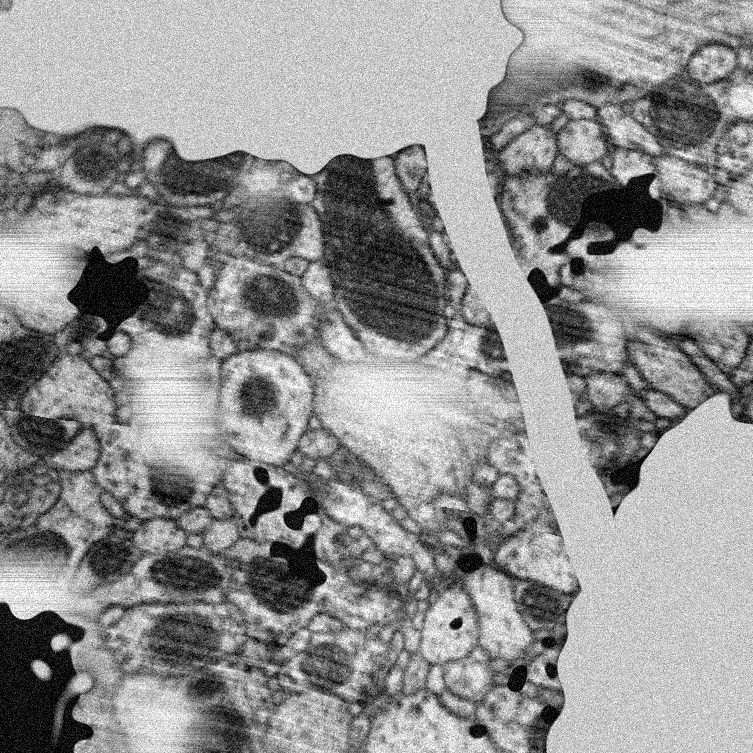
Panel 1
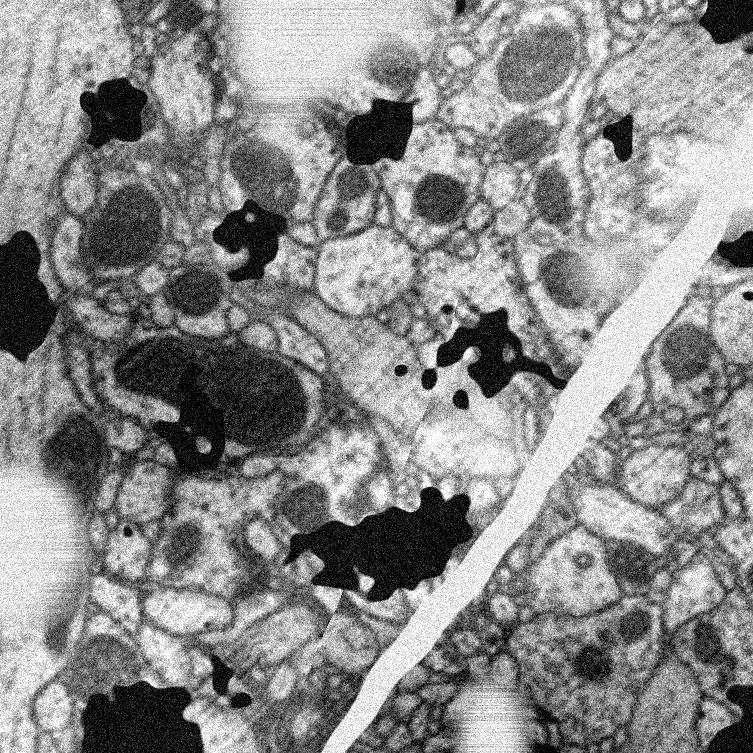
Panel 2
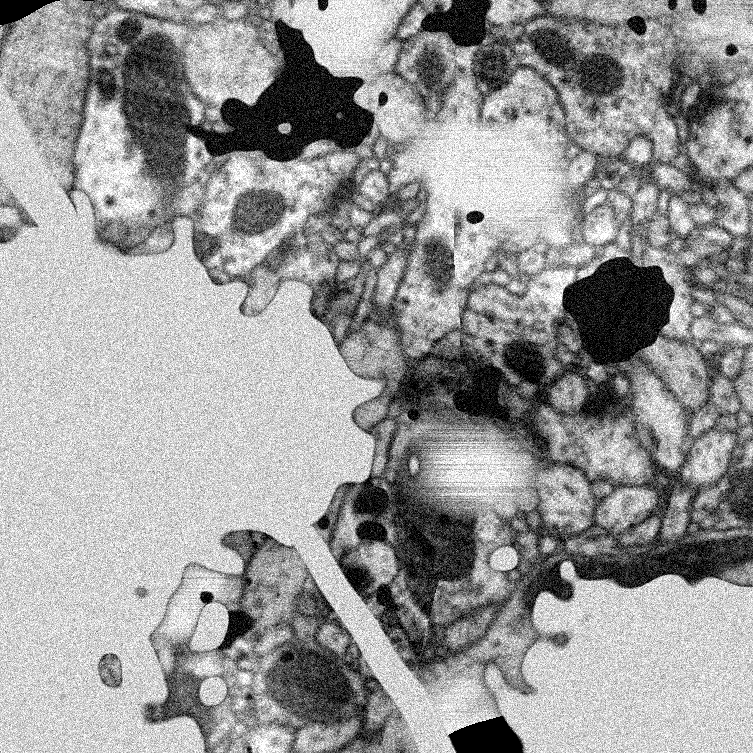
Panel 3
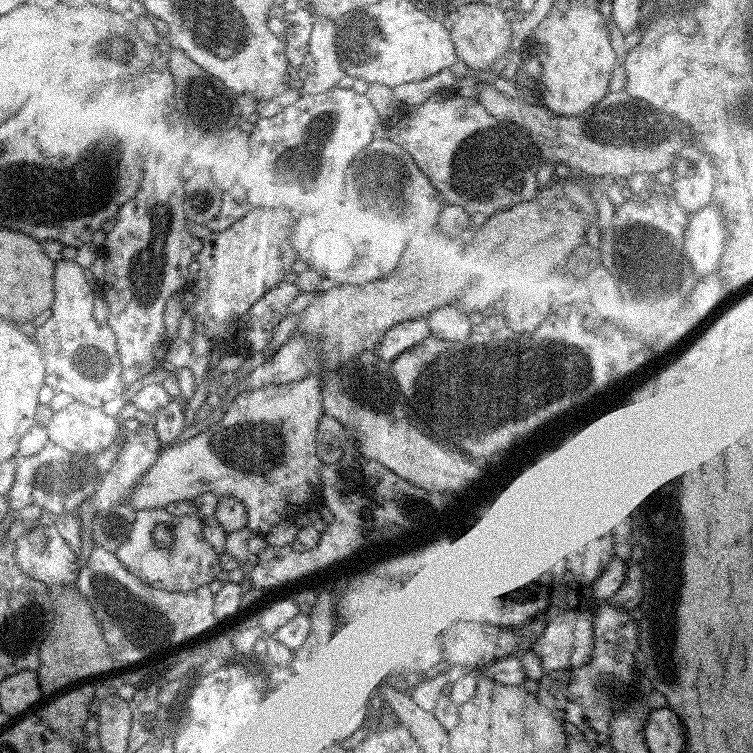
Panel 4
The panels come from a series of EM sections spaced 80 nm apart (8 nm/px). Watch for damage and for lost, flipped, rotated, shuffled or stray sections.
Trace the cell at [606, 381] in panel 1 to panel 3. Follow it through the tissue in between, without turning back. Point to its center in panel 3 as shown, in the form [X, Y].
[577, 254]

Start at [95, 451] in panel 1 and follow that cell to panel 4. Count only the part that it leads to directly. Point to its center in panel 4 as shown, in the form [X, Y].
[327, 73]

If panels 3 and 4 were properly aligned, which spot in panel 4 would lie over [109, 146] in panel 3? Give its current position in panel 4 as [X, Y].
[43, 137]

